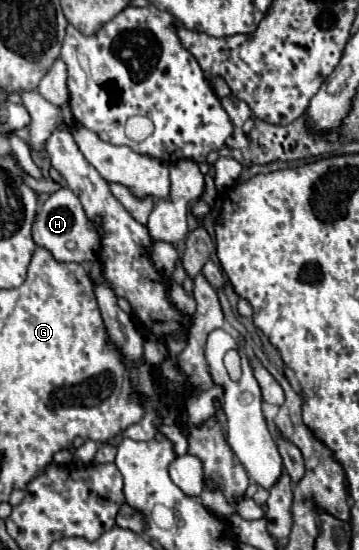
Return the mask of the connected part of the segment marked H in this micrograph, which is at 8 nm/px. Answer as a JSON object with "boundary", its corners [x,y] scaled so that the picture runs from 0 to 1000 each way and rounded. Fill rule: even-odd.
{"boundary":[[[170,342],[159,349],[148,349],[103,382],[103,396],[92,400],[92,436],[103,447],[136,455],[148,462],[148,469],[159,469],[159,476],[237,476],[237,473],[265,473],[265,455],[276,455],[276,396],[265,404],[248,404],[231,375],[220,367],[220,360],[192,345],[192,342]]]}

